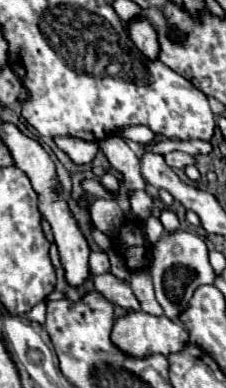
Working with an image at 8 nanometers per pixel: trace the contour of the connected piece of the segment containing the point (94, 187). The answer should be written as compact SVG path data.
M85 179L85 181L83 181L83 189L85 189L87 193L95 195L97 199L113 199L113 197L115 197L115 195L109 193L107 187L103 187L101 181L97 181L97 179Z

